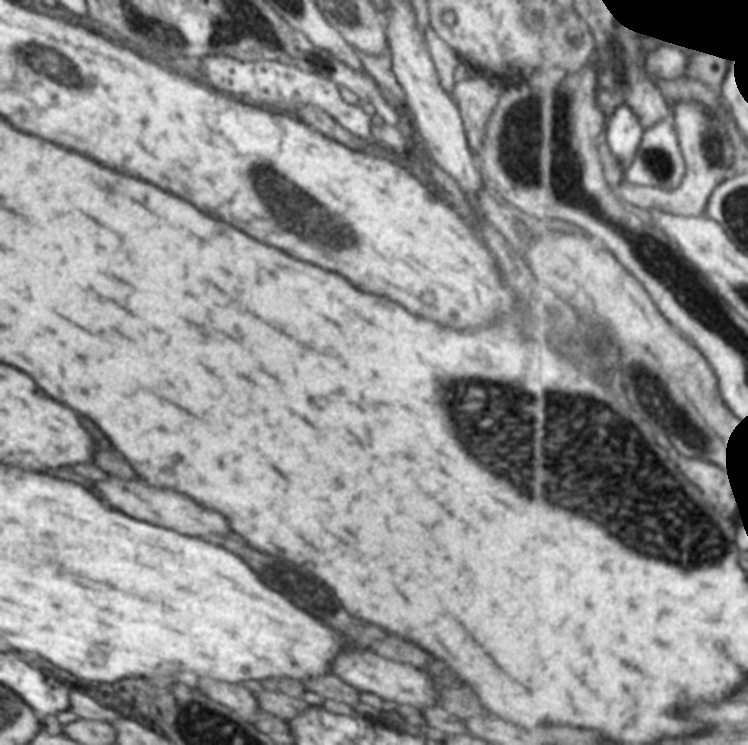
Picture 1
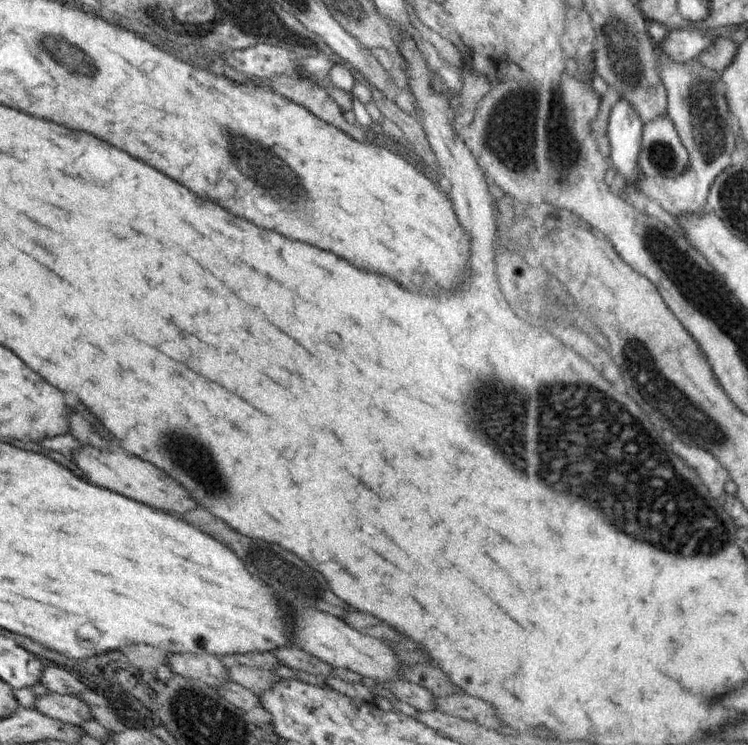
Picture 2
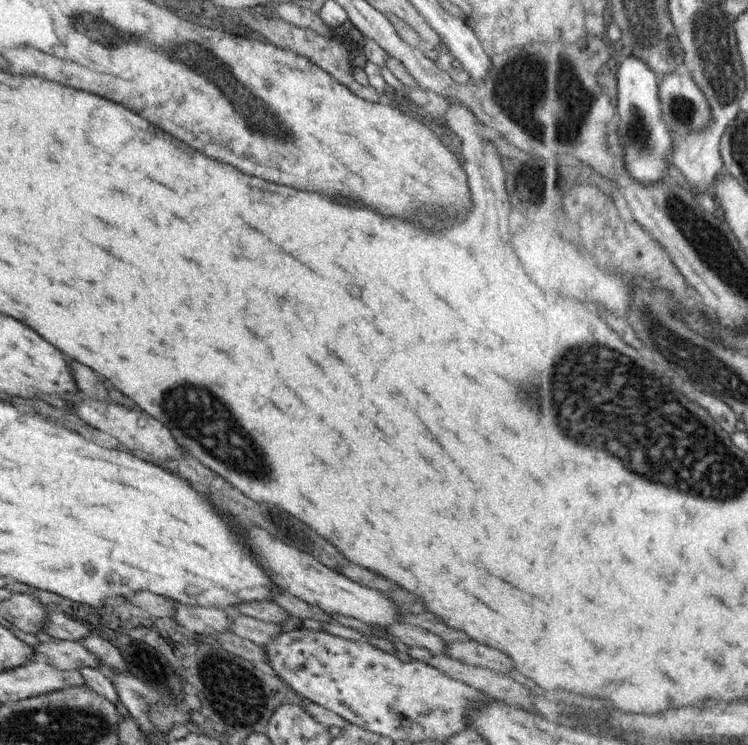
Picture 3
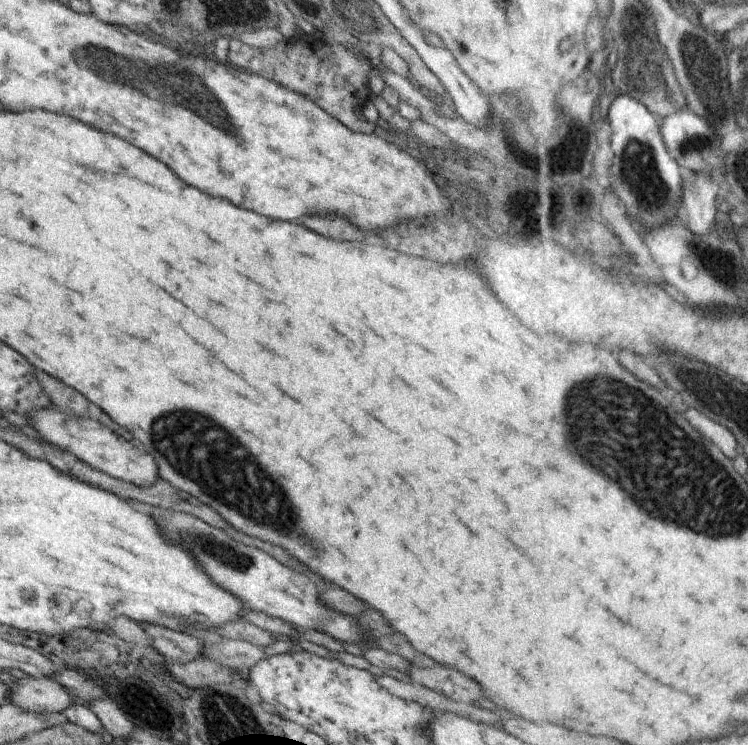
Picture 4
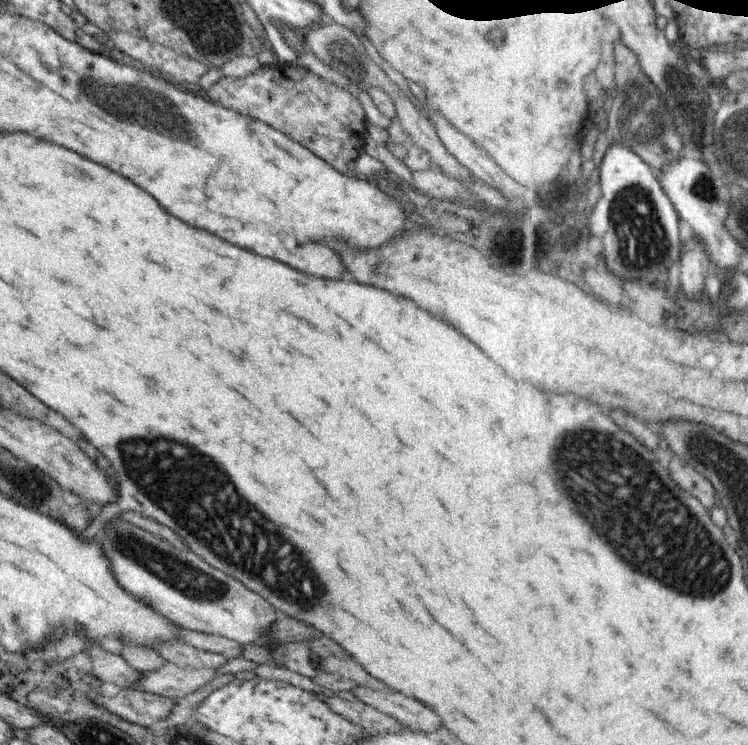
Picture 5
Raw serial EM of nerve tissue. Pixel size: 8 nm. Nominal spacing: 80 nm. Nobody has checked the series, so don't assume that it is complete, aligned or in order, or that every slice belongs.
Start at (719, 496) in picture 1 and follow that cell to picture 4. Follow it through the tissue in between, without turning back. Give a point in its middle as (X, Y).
(719, 433)

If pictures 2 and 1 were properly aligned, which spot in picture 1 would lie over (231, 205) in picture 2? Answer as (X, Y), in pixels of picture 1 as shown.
(236, 225)

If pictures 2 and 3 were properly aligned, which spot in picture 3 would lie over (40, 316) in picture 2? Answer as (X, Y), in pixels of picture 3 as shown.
(58, 291)

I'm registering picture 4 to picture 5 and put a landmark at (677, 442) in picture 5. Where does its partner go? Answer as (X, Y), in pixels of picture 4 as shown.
(696, 393)

